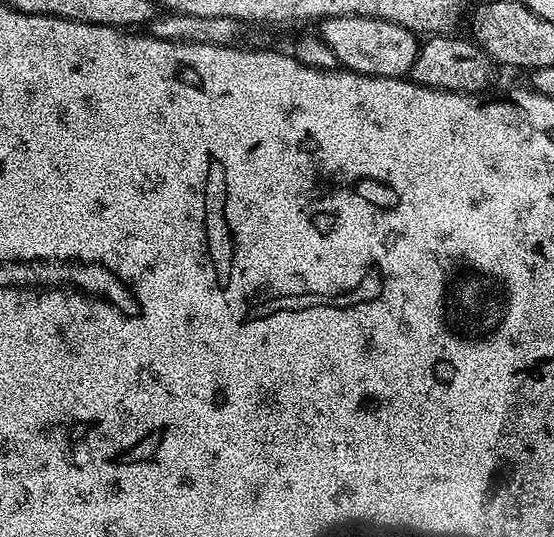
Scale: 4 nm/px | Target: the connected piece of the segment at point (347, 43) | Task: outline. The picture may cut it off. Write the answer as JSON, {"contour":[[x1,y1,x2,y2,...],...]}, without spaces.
{"contour":[[332,16,321,19,320,37,336,56,338,66,355,74,377,78,406,78,418,55,419,35,388,20,368,16]]}

